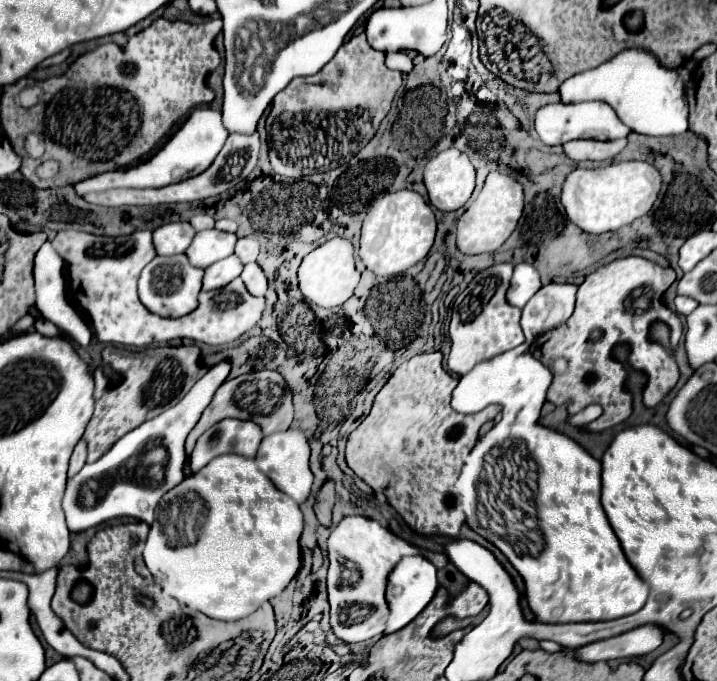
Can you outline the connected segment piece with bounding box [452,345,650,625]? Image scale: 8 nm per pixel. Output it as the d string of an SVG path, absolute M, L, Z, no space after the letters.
M524 345L492 357L484 363L478 363L470 373L466 373L452 393L452 407L462 414L473 414L475 410L485 408L485 403L500 403L504 407L504 427L502 437L482 437L472 453L489 453L504 439L518 439L524 441L532 459L536 461L538 473L538 527L544 537L544 549L538 557L524 557L512 553L512 549L500 549L514 569L522 575L526 585L526 599L540 623L584 623L584 621L610 621L632 615L640 611L648 599L648 585L634 573L630 563L626 561L620 541L614 535L606 513L600 503L600 461L586 453L574 439L564 433L558 433L550 427L538 423L542 401L546 401L546 389L552 383L550 371L534 359Z

